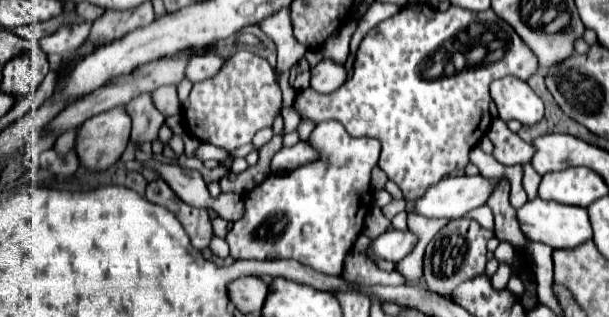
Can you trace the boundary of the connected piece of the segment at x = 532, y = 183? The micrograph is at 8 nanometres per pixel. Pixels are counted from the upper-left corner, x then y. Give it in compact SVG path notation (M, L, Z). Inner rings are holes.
M527 163L523 169L525 169L525 175L523 175L523 189L527 191L529 199L533 199L533 197L537 197L537 187L539 187L541 175L535 173L535 169L533 169L529 163Z

